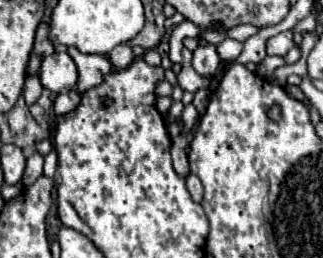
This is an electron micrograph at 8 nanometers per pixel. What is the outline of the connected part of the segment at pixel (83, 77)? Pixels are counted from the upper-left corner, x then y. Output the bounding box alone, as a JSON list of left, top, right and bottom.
[68,46,112,94]

